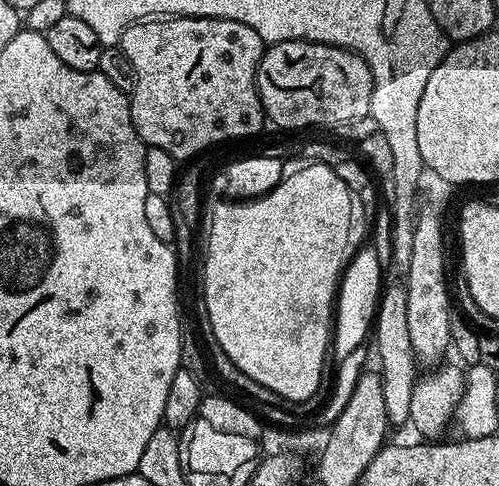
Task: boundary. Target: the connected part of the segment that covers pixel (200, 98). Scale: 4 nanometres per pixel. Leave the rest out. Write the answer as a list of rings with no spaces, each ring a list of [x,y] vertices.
[[[169,17],[168,19],[142,19],[133,25],[127,26],[121,35],[121,52],[127,55],[131,67],[135,71],[135,87],[129,97],[129,110],[135,131],[141,136],[146,146],[167,151],[167,155],[178,159],[196,158],[196,153],[204,151],[208,145],[217,145],[220,141],[233,141],[236,137],[253,137],[264,125],[267,125],[267,118],[261,104],[261,97],[257,93],[257,68],[261,57],[267,48],[266,42],[261,40],[247,23],[239,23],[222,17]]]

